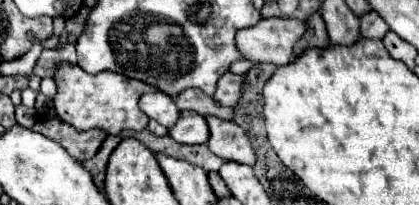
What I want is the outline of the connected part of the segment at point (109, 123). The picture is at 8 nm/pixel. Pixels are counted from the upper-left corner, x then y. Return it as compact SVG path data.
M62 61L58 63L54 71L54 81L58 85L58 93L54 97L54 107L58 117L76 127L78 131L88 131L88 129L102 129L112 135L118 135L122 129L132 129L132 131L142 131L148 125L148 117L144 111L138 107L138 97L148 91L156 91L156 87L148 87L146 83L140 83L136 79L118 75L118 73L96 73L88 75L82 71L76 63Z

